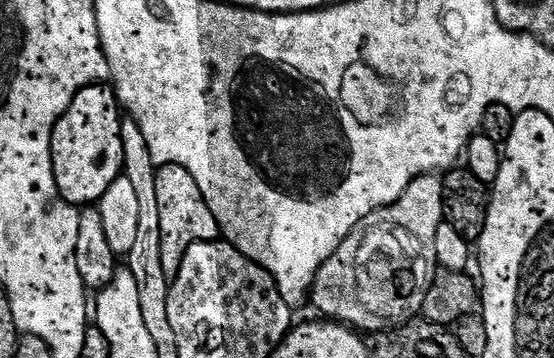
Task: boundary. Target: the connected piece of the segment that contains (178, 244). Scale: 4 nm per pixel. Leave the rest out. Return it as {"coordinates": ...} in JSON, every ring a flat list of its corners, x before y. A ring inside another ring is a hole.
{"coordinates":[[162,164,156,169,158,182,158,218,162,226,162,270,168,277,176,275,180,269,186,250,198,240,220,240,222,233,214,214,210,214,210,206,206,206,206,198,202,198,202,190,198,190,198,182,194,182,190,170,177,164]]}

